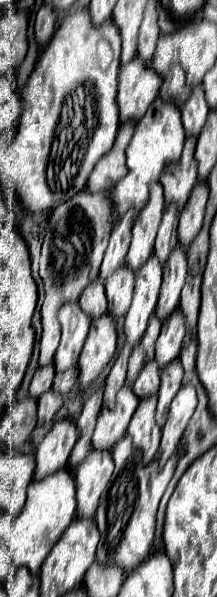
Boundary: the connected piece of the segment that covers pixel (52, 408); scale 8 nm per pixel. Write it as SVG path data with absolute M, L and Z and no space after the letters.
M45 391L39 399L39 413L37 413L37 427L49 423L55 415L55 411L61 407L63 403L63 395L61 393L55 393L55 391Z

